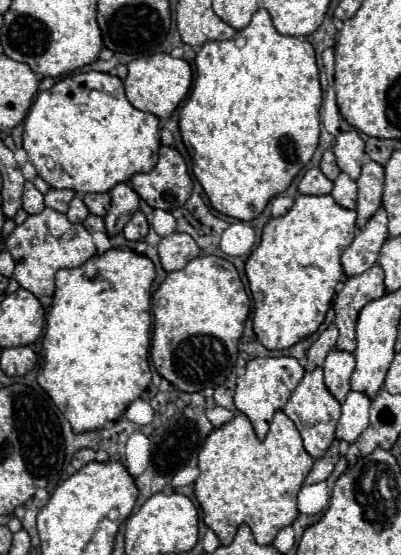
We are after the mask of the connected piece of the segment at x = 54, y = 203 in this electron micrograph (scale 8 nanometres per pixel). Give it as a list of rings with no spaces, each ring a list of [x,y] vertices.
[[[49,189],[49,193],[45,195],[45,205],[59,211],[59,213],[67,213],[71,199],[75,197],[75,191],[71,189]]]

